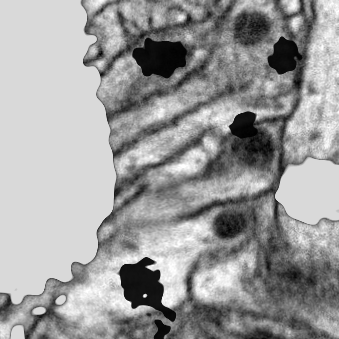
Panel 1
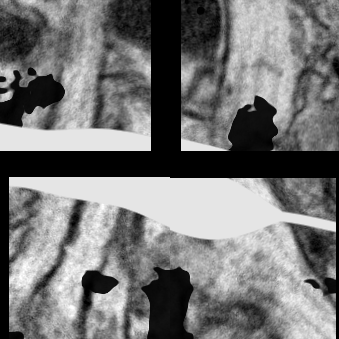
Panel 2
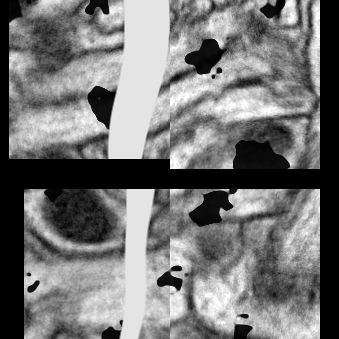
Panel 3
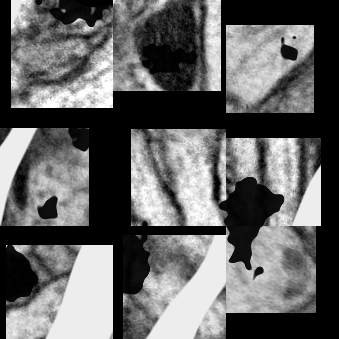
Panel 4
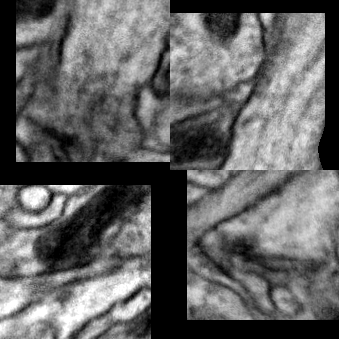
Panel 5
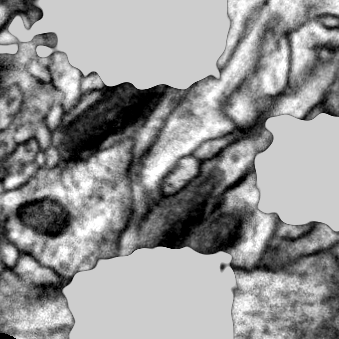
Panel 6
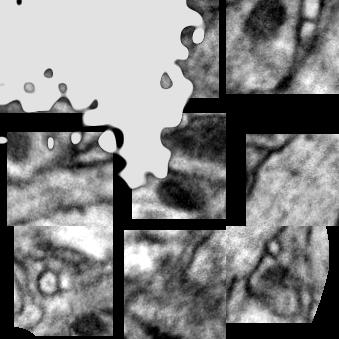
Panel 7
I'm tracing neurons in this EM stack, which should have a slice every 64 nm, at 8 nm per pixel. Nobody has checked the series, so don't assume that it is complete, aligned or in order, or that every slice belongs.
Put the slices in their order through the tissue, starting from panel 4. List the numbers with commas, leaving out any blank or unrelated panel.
4, 2, 3, 1, 7, 5, 6

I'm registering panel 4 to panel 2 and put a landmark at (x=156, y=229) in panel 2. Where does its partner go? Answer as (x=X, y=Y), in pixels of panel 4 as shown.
(x=41, y=181)

